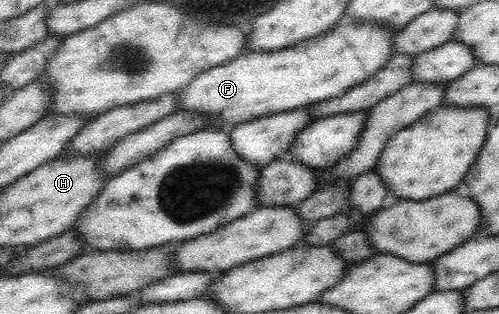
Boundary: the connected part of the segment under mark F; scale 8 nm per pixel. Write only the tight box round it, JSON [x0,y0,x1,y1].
[174,18,398,130]

